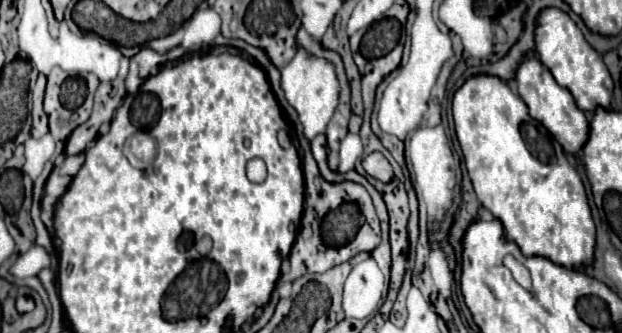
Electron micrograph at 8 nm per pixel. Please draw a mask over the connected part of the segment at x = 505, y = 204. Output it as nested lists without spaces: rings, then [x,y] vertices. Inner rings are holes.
[[[476,76],[454,94],[452,102],[456,136],[464,154],[464,162],[474,184],[478,202],[494,214],[504,226],[508,240],[516,242],[526,256],[550,258],[558,266],[582,270],[594,262],[596,226],[592,220],[590,204],[578,172],[566,160],[562,146],[548,134],[548,130],[530,118],[526,104],[512,88],[496,76]]]

